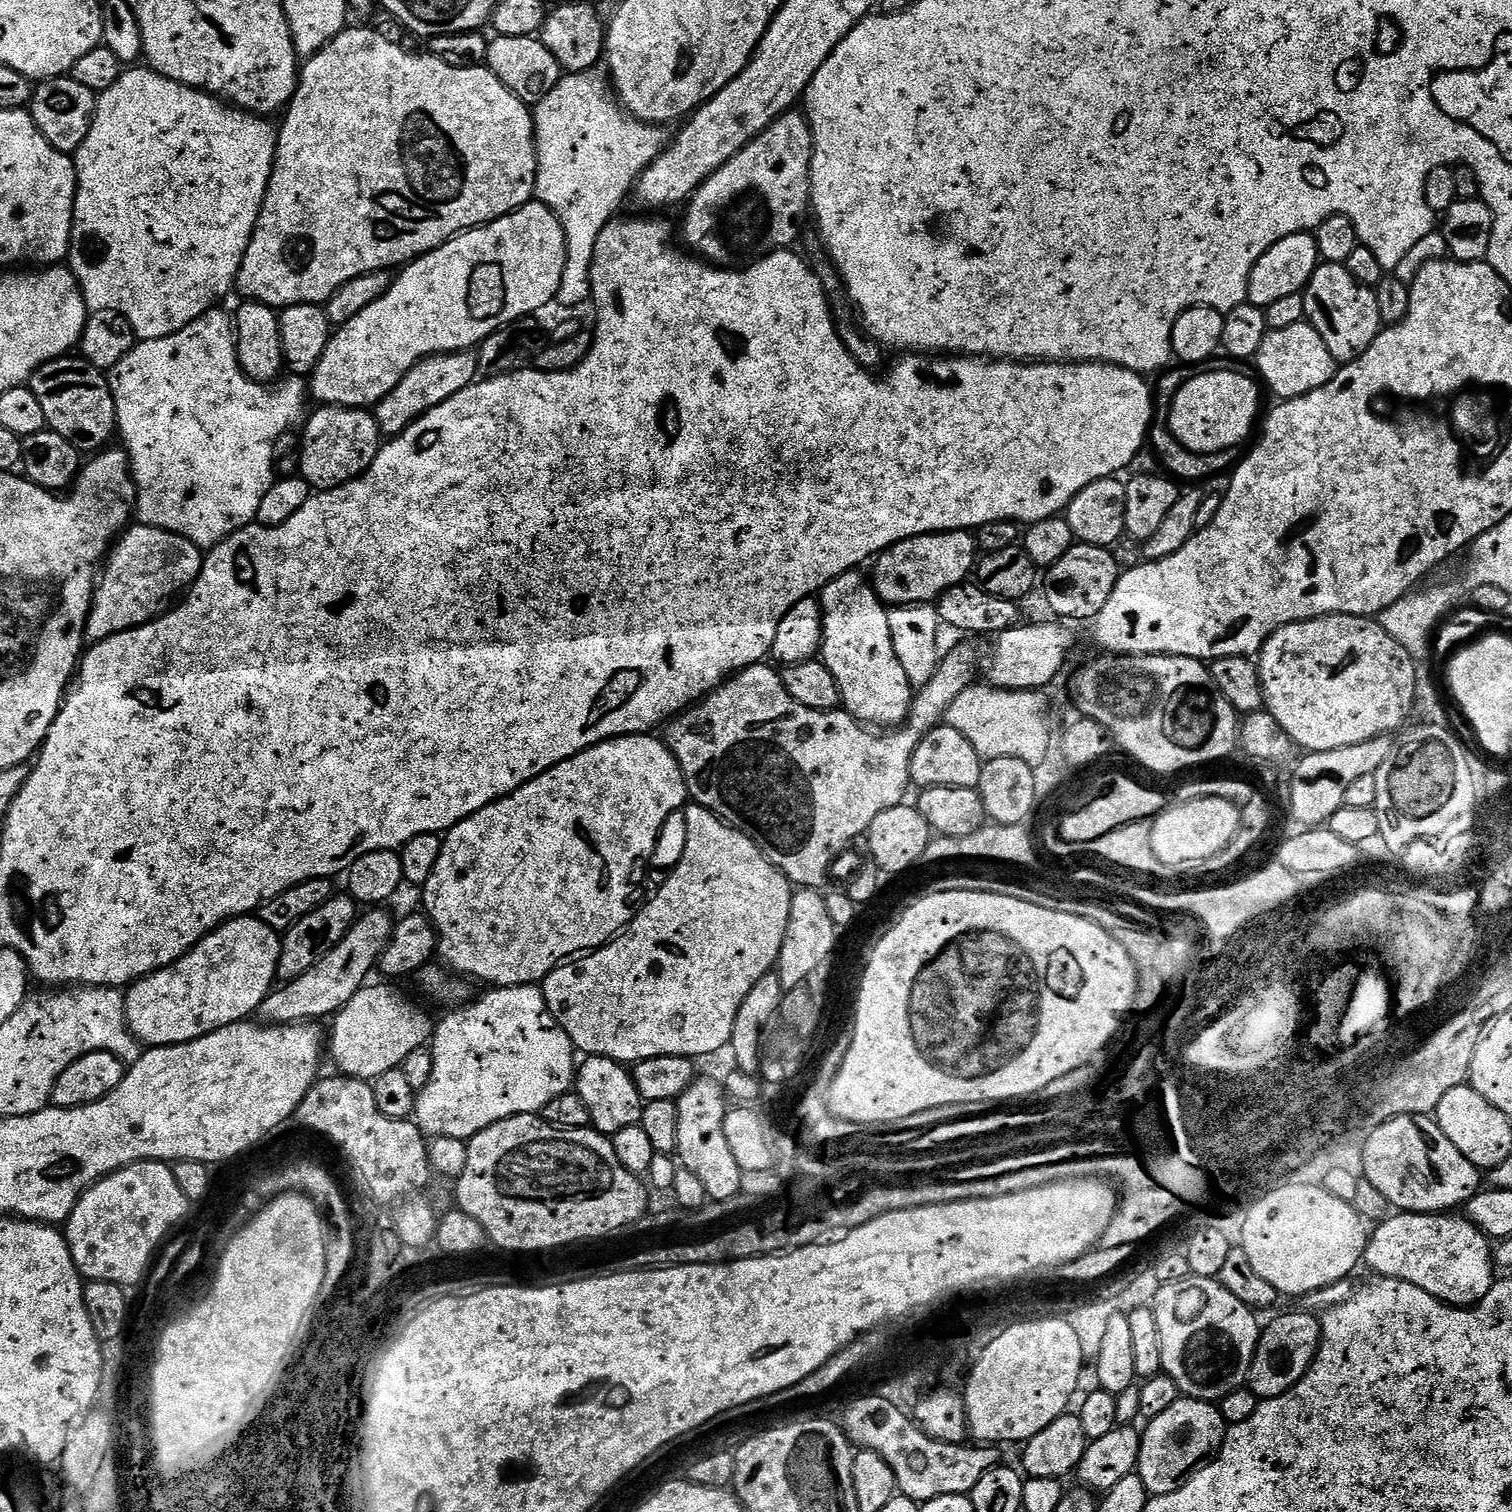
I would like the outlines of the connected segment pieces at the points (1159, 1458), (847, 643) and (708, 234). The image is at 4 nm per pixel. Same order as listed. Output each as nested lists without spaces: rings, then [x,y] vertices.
[[[1182,1398],[1178,1402],[1174,1402],[1174,1406],[1170,1406],[1170,1410],[1158,1414],[1158,1418],[1147,1421],[1145,1428],[1148,1429],[1143,1429],[1140,1437],[1138,1475],[1142,1478],[1149,1497],[1153,1497],[1174,1494],[1174,1490],[1178,1490],[1184,1481],[1191,1478],[1195,1472],[1199,1472],[1209,1460],[1216,1459],[1221,1446],[1224,1445],[1226,1423],[1215,1403]]]
[[[856,570],[842,574],[831,580],[824,591],[819,593],[820,615],[824,617],[824,638],[820,641],[819,655],[830,674],[834,674],[834,682],[838,682],[843,711],[849,712],[865,726],[891,730],[908,719],[908,712],[912,709],[914,686],[906,678],[906,670],[902,670],[898,654],[894,654],[894,642],[890,638],[888,621],[889,609],[878,598],[869,577],[859,576],[860,574]]]
[[[789,110],[780,116],[772,125],[754,137],[750,143],[745,146],[738,154],[734,154],[734,158],[730,158],[730,162],[726,162],[714,174],[710,174],[706,178],[706,182],[702,182],[699,188],[692,193],[687,201],[684,212],[684,225],[678,228],[678,232],[684,235],[683,247],[689,253],[695,254],[699,259],[717,267],[727,268],[729,270],[739,270],[749,264],[755,264],[757,260],[764,256],[769,256],[772,252],[788,250],[793,247],[792,243],[796,240],[796,235],[800,232],[800,219],[803,218],[804,212],[810,208],[810,185],[808,182],[808,168],[812,164],[812,128],[808,125],[808,117],[800,110]]]

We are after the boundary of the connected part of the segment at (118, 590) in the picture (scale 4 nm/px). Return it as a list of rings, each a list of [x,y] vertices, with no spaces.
[[[133,523],[120,533],[102,565],[96,590],[92,593],[85,637],[92,642],[105,640],[148,623],[175,592],[183,593],[195,582],[204,565],[204,557],[198,545],[178,534],[152,528],[149,524]]]

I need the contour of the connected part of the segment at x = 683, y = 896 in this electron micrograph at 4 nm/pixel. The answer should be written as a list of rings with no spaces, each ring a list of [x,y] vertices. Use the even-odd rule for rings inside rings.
[[[689,803],[683,809],[684,816],[684,849],[680,852],[680,861],[672,868],[672,873],[664,880],[664,885],[652,896],[648,905],[641,907],[636,917],[628,923],[620,935],[608,944],[603,944],[596,951],[573,958],[559,966],[542,982],[546,1006],[550,1014],[558,1022],[558,1026],[572,1040],[573,1049],[589,1056],[605,1056],[618,1060],[625,1066],[635,1066],[641,1060],[658,1058],[659,1056],[712,1056],[729,1047],[732,1042],[734,1018],[738,1018],[738,1010],[742,1002],[746,1002],[746,994],[758,986],[758,982],[767,972],[773,971],[776,960],[782,950],[782,942],[786,934],[786,922],[790,922],[790,906],[794,895],[793,885],[780,871],[773,866],[738,830],[734,830],[724,821],[719,820],[714,813],[706,810],[701,804]]]

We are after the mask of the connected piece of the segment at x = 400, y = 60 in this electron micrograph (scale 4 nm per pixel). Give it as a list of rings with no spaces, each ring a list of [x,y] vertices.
[[[345,27],[343,32],[339,32],[336,37],[328,42],[324,48],[318,50],[312,56],[307,57],[303,61],[302,67],[298,72],[296,82],[296,93],[292,95],[291,100],[286,105],[286,111],[283,113],[284,121],[279,121],[278,135],[276,137],[276,157],[274,158],[274,166],[270,174],[270,182],[266,186],[266,194],[264,201],[260,207],[258,214],[258,222],[252,231],[250,238],[250,246],[246,246],[244,257],[242,258],[242,266],[236,275],[235,287],[240,288],[240,292],[244,295],[243,299],[248,302],[264,304],[268,308],[283,310],[294,306],[295,304],[318,304],[327,305],[329,298],[337,292],[342,286],[346,286],[346,282],[350,282],[354,278],[358,278],[362,274],[370,274],[371,272],[382,272],[385,270],[396,270],[412,261],[425,256],[428,252],[433,252],[435,248],[441,246],[451,240],[453,236],[460,235],[461,232],[468,231],[469,228],[481,228],[484,224],[489,224],[492,220],[497,220],[503,216],[509,216],[511,212],[517,212],[524,204],[529,203],[536,194],[536,152],[535,152],[535,133],[534,133],[534,116],[530,111],[529,105],[525,104],[516,93],[510,91],[498,77],[490,71],[486,66],[477,66],[475,68],[459,68],[453,64],[448,64],[445,60],[439,60],[438,57],[420,52],[407,52],[400,44],[395,44],[392,40],[387,40],[380,32],[375,32],[372,28],[352,28]]]

